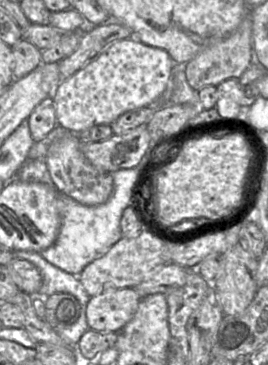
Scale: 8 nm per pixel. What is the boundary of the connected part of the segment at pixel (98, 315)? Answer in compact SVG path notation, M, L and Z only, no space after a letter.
M134 288L109 290L90 297L86 306L88 328L118 333L133 318L142 298Z

